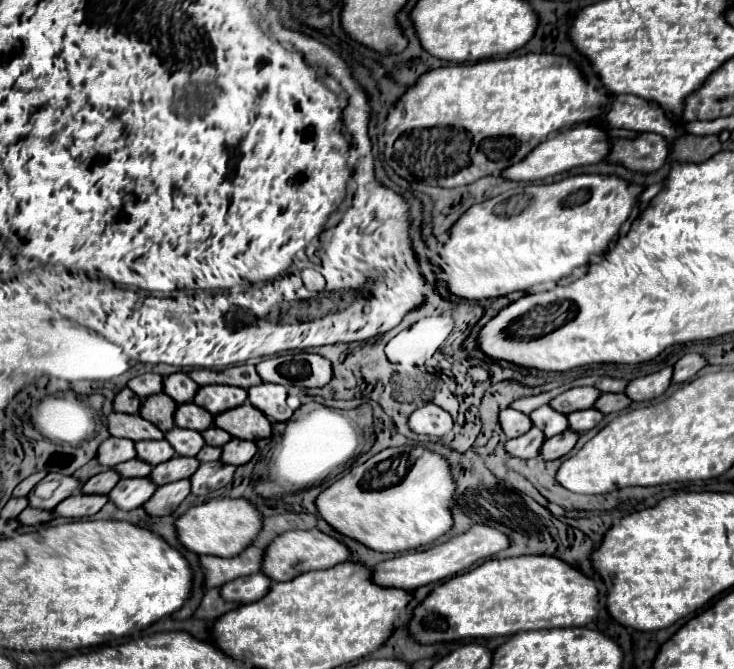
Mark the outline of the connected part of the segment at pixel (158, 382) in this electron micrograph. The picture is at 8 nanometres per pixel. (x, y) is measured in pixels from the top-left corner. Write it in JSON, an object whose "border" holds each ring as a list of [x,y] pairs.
{"border":[[[140,373],[128,381],[128,387],[140,397],[146,399],[148,395],[162,391],[162,375],[156,373]]]}

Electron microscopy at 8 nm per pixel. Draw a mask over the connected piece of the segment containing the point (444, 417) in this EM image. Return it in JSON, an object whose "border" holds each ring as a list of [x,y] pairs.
{"border":[[[430,403],[430,405],[418,407],[408,417],[408,427],[416,435],[442,437],[442,435],[446,435],[454,427],[454,421],[452,421],[452,417],[444,409],[440,409],[440,407]]]}

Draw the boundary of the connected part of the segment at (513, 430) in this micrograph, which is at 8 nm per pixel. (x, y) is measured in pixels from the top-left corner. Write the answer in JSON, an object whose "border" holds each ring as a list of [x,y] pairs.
{"border":[[[502,409],[498,413],[498,421],[500,421],[500,427],[502,427],[506,437],[524,435],[524,431],[528,431],[532,427],[528,423],[528,415],[524,415],[520,411],[514,411],[514,409]]]}

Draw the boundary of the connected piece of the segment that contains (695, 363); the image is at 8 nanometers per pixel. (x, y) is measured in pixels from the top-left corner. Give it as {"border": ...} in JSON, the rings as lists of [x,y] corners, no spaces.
{"border":[[[688,353],[684,357],[680,357],[674,365],[674,373],[672,373],[672,383],[684,383],[688,379],[692,379],[702,367],[706,365],[704,357],[698,353]]]}

